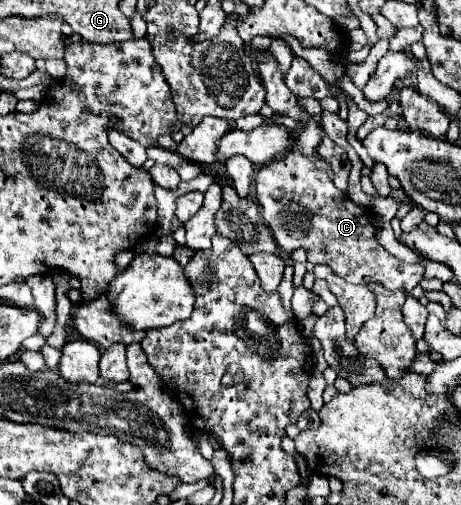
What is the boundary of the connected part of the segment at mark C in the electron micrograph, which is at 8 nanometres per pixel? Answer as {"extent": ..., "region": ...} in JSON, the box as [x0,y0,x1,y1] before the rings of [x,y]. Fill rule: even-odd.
{"extent":[256,58,422,292],"region":[[[264,58],[258,66],[262,84],[266,88],[266,104],[280,114],[296,118],[304,124],[296,138],[292,152],[282,160],[272,160],[262,166],[256,174],[256,200],[262,208],[262,218],[272,230],[272,236],[282,252],[294,252],[304,248],[308,252],[308,262],[328,264],[336,274],[346,278],[346,282],[360,284],[364,278],[384,284],[388,290],[412,292],[412,288],[422,280],[422,264],[406,264],[392,256],[378,242],[378,228],[372,224],[370,210],[356,206],[346,192],[338,190],[334,184],[332,166],[318,156],[316,148],[322,140],[322,128],[306,112],[296,106],[296,96],[286,88],[284,76],[272,58]]]}

